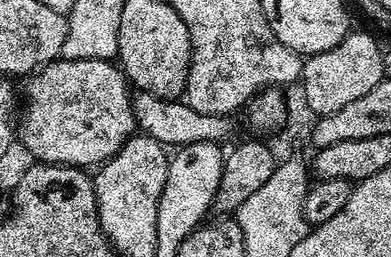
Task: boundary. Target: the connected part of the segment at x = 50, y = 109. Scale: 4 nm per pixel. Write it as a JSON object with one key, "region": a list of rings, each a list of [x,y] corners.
{"region":[[[57,59],[51,61],[49,65],[43,65],[41,69],[37,69],[35,73],[31,74],[27,78],[28,81],[22,85],[22,112],[19,114],[19,129],[18,129],[18,141],[24,144],[26,152],[32,156],[37,162],[45,165],[75,165],[77,167],[99,167],[104,164],[108,158],[114,156],[120,148],[126,144],[129,137],[133,136],[137,132],[138,126],[136,123],[136,116],[132,110],[132,98],[133,94],[128,93],[130,90],[130,82],[127,77],[124,76],[123,69],[119,64],[112,61],[103,61],[102,59],[70,59],[65,61],[63,59]]]}

